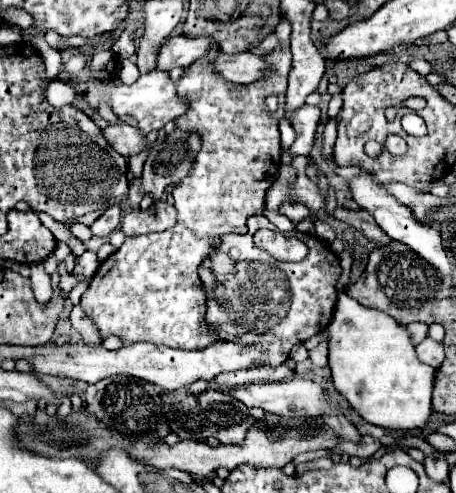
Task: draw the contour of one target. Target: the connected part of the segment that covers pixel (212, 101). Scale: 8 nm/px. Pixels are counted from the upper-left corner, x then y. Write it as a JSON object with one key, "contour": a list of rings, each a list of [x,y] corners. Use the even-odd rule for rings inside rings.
{"contour":[[[280,21],[278,27],[276,27],[276,37],[280,41],[280,47],[268,51],[266,55],[262,55],[264,63],[268,63],[268,71],[262,79],[258,81],[252,81],[250,85],[238,85],[238,83],[228,83],[226,79],[220,79],[220,75],[214,75],[212,71],[212,55],[216,55],[216,51],[212,49],[208,55],[204,55],[204,59],[198,59],[196,63],[192,63],[186,71],[186,75],[176,83],[176,89],[178,89],[178,95],[182,99],[188,101],[188,109],[184,115],[176,117],[174,119],[174,125],[178,129],[184,129],[184,131],[192,131],[192,133],[198,133],[200,135],[200,141],[202,141],[202,147],[192,163],[192,169],[190,173],[174,187],[172,191],[172,197],[174,197],[174,207],[178,211],[178,221],[174,227],[162,231],[162,233],[152,233],[152,235],[142,235],[142,237],[132,237],[132,239],[126,239],[124,245],[112,253],[106,261],[100,263],[96,275],[92,277],[90,281],[90,287],[88,291],[82,295],[82,301],[80,305],[86,309],[86,315],[96,323],[98,331],[102,337],[106,335],[118,335],[122,339],[124,345],[130,345],[136,343],[136,341],[148,341],[148,343],[154,343],[154,345],[168,345],[168,347],[176,347],[176,349],[188,349],[188,351],[200,351],[200,349],[206,349],[208,345],[214,345],[218,343],[220,339],[214,337],[210,333],[210,325],[204,321],[204,315],[206,315],[206,293],[204,293],[204,285],[202,281],[198,279],[198,267],[200,267],[200,261],[204,261],[212,249],[216,249],[218,241],[228,235],[228,233],[236,233],[236,235],[244,235],[246,233],[246,219],[254,213],[264,213],[264,195],[266,195],[266,189],[272,185],[272,181],[278,177],[278,169],[280,169],[280,155],[282,155],[282,149],[280,149],[280,131],[278,131],[278,121],[266,111],[266,97],[268,95],[284,95],[286,93],[286,87],[288,87],[288,71],[290,71],[292,53],[290,50],[290,34],[292,28],[288,21]]]}

